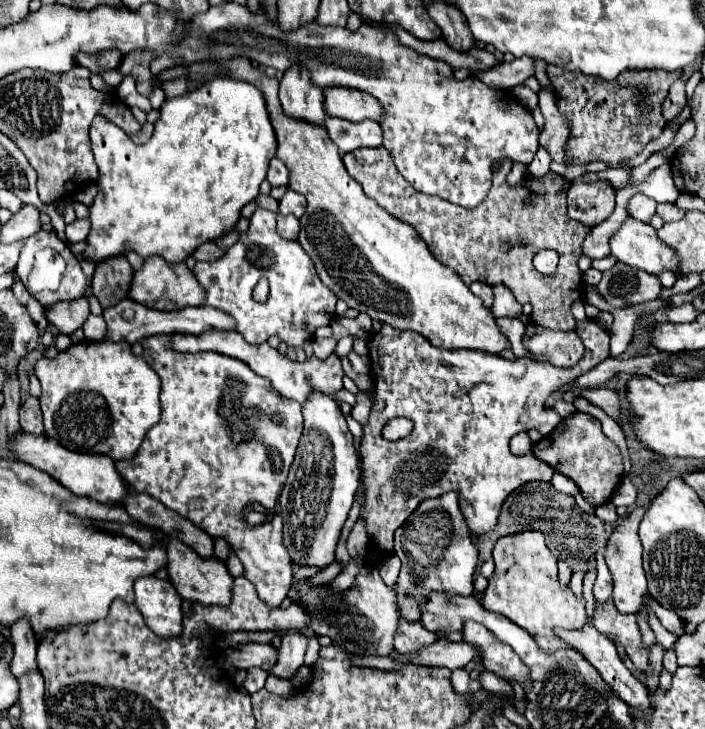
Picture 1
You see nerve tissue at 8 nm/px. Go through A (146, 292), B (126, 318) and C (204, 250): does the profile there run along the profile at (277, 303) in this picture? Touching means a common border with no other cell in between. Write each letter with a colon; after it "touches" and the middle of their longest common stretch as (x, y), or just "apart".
A: touches (200, 285)
B: touches (224, 312)
C: touches (213, 260)

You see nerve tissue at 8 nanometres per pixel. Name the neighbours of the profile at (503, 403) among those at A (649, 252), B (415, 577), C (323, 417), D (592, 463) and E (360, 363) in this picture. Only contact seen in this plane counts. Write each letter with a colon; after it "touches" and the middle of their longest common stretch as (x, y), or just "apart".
A: apart
B: touches (433, 498)
C: touches (359, 463)
D: touches (543, 461)
E: touches (370, 367)

